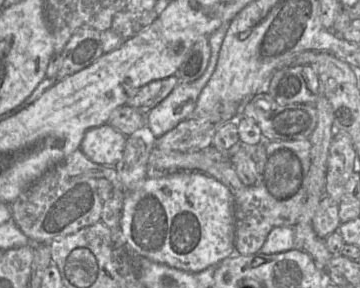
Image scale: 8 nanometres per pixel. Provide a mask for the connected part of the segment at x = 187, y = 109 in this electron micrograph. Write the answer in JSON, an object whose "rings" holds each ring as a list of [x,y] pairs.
{"rings":[[[224,23],[208,36],[211,56],[202,76],[193,82],[179,82],[162,102],[146,114],[146,127],[155,139],[175,128],[180,122],[189,119],[193,113],[202,89],[216,68],[229,24]]]}

